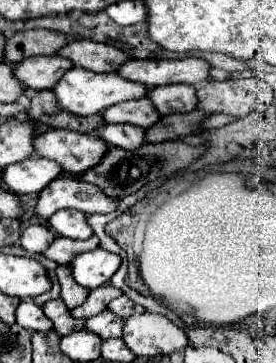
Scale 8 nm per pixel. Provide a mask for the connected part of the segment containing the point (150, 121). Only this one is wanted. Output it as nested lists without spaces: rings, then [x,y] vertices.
[[[135,99],[135,101],[123,101],[117,105],[111,105],[107,111],[103,111],[105,123],[133,123],[143,129],[153,127],[159,121],[159,111],[151,103],[151,99]]]

